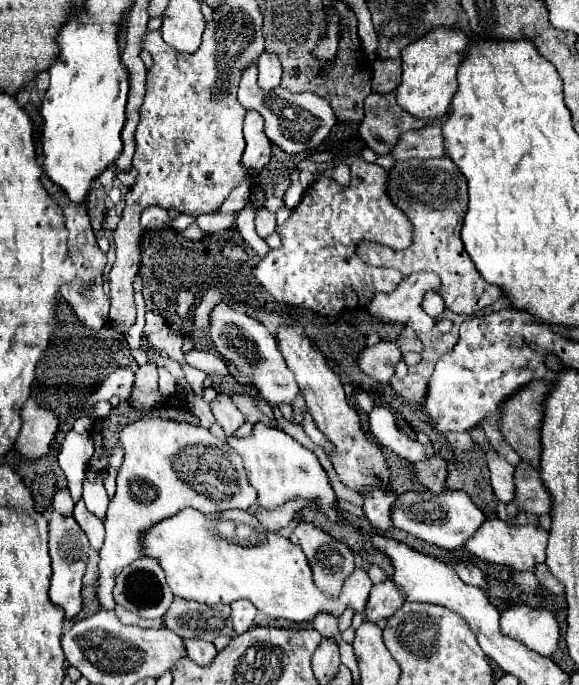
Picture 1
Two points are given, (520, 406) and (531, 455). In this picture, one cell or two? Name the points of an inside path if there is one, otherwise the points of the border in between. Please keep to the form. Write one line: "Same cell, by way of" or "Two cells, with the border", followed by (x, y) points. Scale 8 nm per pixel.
Same cell, by way of (521, 431)

